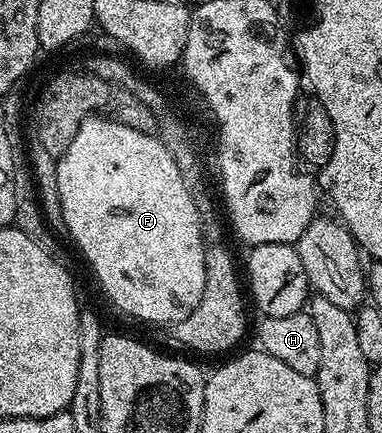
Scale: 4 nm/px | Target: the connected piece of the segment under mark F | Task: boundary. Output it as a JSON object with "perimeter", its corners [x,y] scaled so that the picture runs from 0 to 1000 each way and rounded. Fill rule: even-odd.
{"perimeter":[[[230,266],[141,383],[168,529],[230,600],[272,677],[325,723],[398,751],[458,755],[518,709],[539,663],[539,573],[521,531],[513,457],[466,376],[393,312],[283,266]]]}

